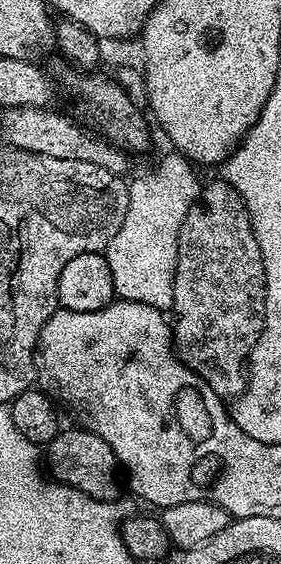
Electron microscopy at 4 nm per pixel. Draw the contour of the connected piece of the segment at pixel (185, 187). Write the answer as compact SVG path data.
M169 150L151 172L145 172L128 181L127 218L123 218L123 226L119 226L115 238L111 238L111 242L103 250L107 266L111 266L114 293L146 302L160 302L165 306L172 305L179 230L183 226L183 218L187 218L187 210L199 195L199 183L197 184L197 176L192 170L194 171L190 161L180 152Z

